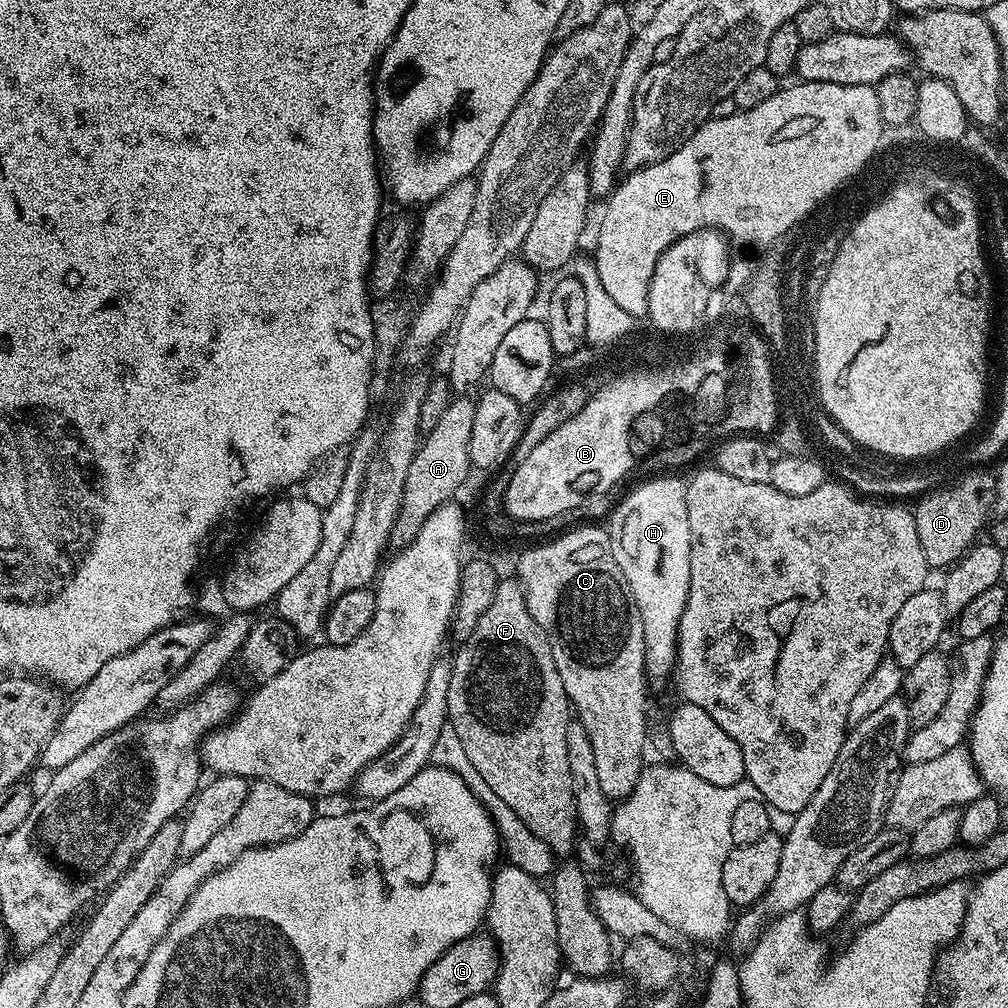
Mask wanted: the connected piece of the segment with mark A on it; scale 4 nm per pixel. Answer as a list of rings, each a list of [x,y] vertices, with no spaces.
[[[456,398],[448,405],[448,409],[438,418],[434,430],[430,430],[420,441],[414,458],[410,462],[410,470],[406,474],[406,486],[402,494],[400,509],[392,526],[390,544],[393,549],[405,548],[418,534],[422,522],[430,518],[430,514],[438,506],[449,503],[452,496],[464,484],[470,473],[470,430],[474,428],[475,403],[471,399]]]

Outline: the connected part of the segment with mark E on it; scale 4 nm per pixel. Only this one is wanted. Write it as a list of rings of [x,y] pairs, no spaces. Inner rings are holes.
[[[795,82],[789,88],[781,87],[762,106],[754,106],[745,110],[737,110],[730,118],[708,119],[683,146],[674,154],[670,154],[667,160],[651,164],[649,168],[642,168],[639,172],[628,172],[625,180],[613,187],[607,197],[608,209],[604,212],[604,217],[600,220],[600,233],[596,236],[596,254],[594,261],[597,266],[598,276],[606,288],[606,293],[610,294],[614,301],[628,314],[635,318],[640,318],[648,311],[648,291],[652,275],[656,269],[659,256],[667,250],[677,237],[690,234],[692,231],[700,231],[703,228],[719,229],[720,232],[730,236],[736,232],[740,240],[748,240],[752,244],[764,244],[764,240],[772,240],[776,232],[784,232],[792,220],[797,220],[799,216],[804,216],[828,188],[836,188],[844,177],[856,172],[860,168],[865,157],[872,152],[873,145],[878,145],[878,140],[882,137],[882,121],[880,119],[880,103],[876,97],[875,87],[867,84],[835,84],[834,82]]]

